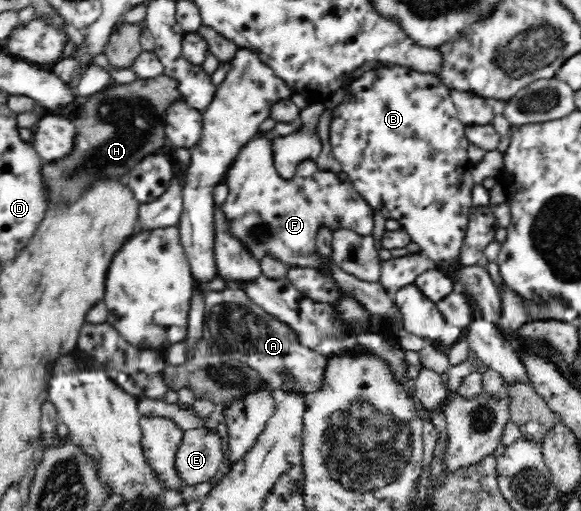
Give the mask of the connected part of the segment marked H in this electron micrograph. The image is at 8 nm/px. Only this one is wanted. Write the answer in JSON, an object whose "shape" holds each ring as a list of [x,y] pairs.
{"shape":[[[166,75],[152,79],[136,79],[128,84],[115,84],[86,98],[83,110],[77,120],[73,120],[73,146],[67,156],[61,156],[53,162],[41,162],[41,183],[47,197],[49,209],[70,205],[78,201],[93,183],[107,179],[125,179],[128,172],[142,159],[153,154],[157,148],[165,144],[165,119],[170,106],[182,100],[179,81]]]}

